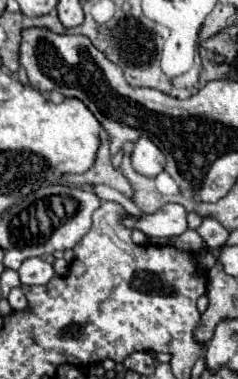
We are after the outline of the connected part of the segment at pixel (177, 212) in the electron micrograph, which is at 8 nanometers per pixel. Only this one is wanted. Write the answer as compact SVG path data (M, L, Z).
M168 203L160 211L152 215L144 215L142 219L124 217L124 225L130 229L140 229L148 237L176 237L188 229L186 221L188 211L178 203Z

